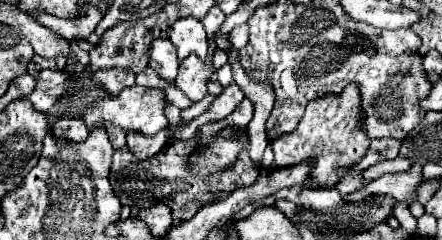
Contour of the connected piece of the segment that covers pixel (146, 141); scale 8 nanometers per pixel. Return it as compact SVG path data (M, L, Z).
M164 130L158 132L156 136L144 136L140 132L126 132L126 140L128 140L128 150L140 158L140 160L148 160L152 158L156 152L162 150L162 146L166 144L170 134L166 134Z

